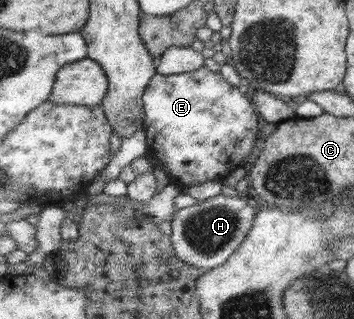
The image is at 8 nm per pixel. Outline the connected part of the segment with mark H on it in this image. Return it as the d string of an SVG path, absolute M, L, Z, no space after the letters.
M222 194L175 211L170 237L177 257L181 262L203 271L220 268L247 239L256 221L256 212L248 197Z

